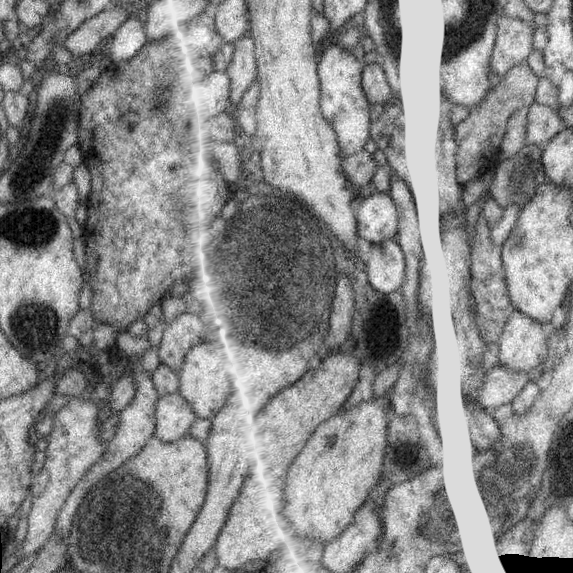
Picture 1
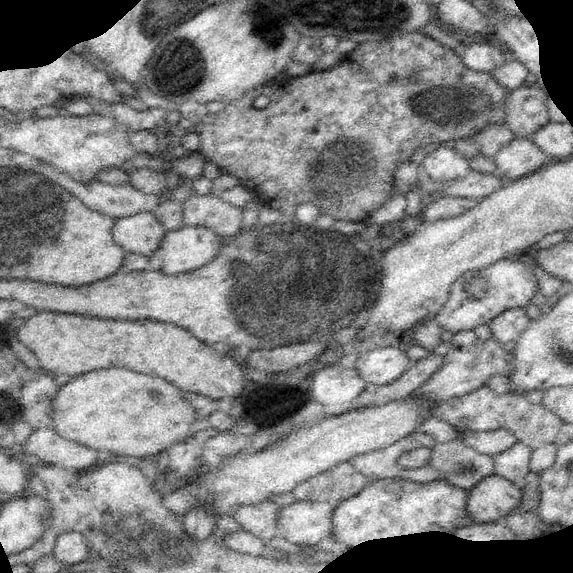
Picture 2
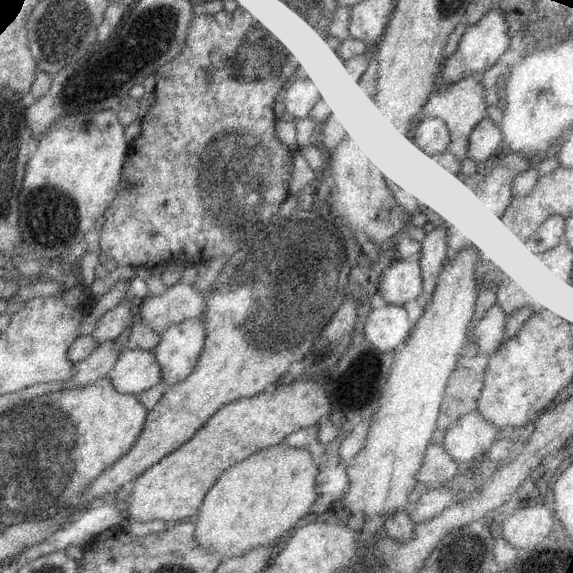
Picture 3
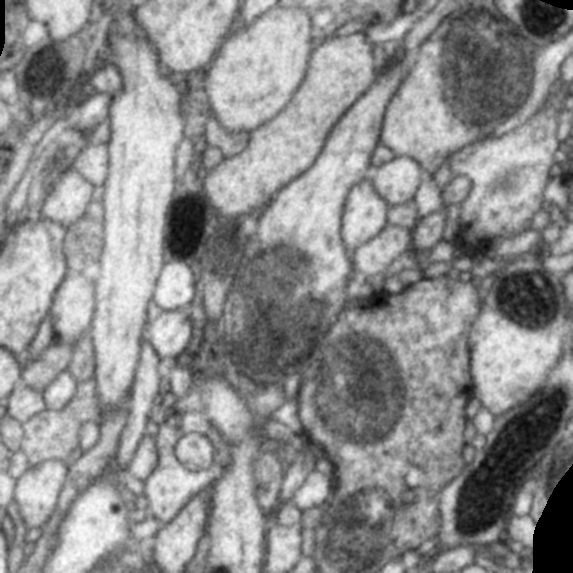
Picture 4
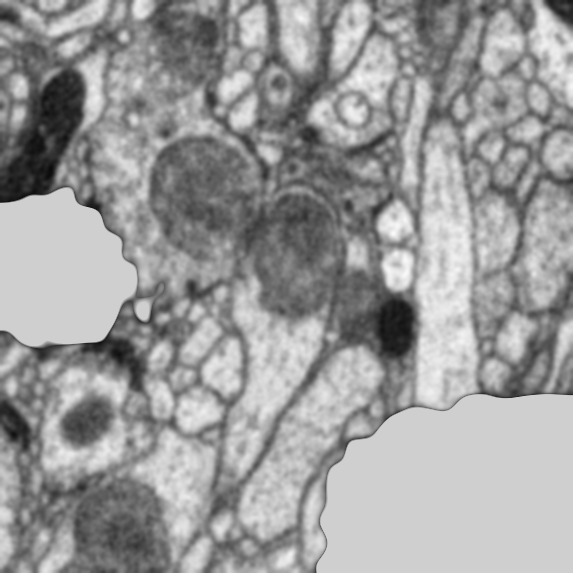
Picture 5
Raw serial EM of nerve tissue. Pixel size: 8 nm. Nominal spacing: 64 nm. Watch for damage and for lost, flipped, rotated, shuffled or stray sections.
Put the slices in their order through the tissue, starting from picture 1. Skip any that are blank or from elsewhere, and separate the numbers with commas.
1, 2, 3, 4, 5

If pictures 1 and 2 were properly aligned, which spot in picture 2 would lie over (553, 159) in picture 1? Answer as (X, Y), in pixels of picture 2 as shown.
(484, 489)

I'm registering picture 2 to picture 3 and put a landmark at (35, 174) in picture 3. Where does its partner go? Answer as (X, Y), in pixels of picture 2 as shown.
(197, 27)

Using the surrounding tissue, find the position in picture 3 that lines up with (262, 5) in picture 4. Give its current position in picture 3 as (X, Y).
(234, 567)

